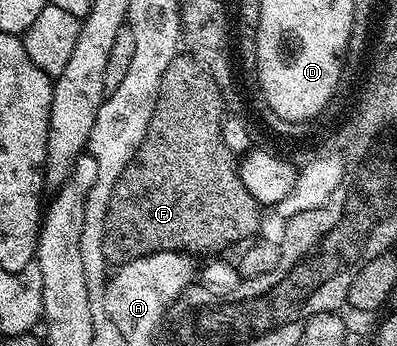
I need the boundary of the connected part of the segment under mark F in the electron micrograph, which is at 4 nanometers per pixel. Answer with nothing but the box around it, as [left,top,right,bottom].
[102,55,262,267]

